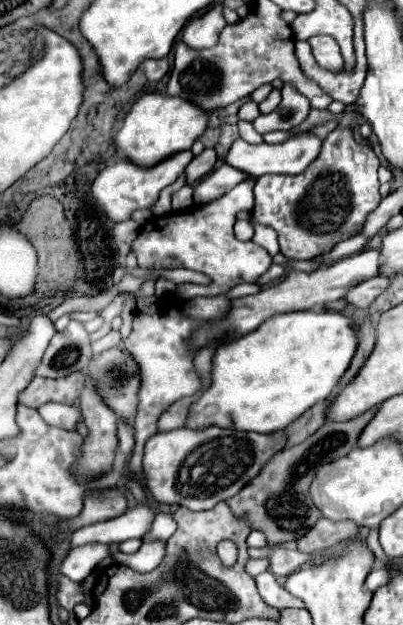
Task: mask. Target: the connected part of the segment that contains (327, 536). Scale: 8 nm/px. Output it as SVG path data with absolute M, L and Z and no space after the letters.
M320 518L302 538L296 540L300 552L320 552L342 540L353 539L359 527L354 522L330 522Z

